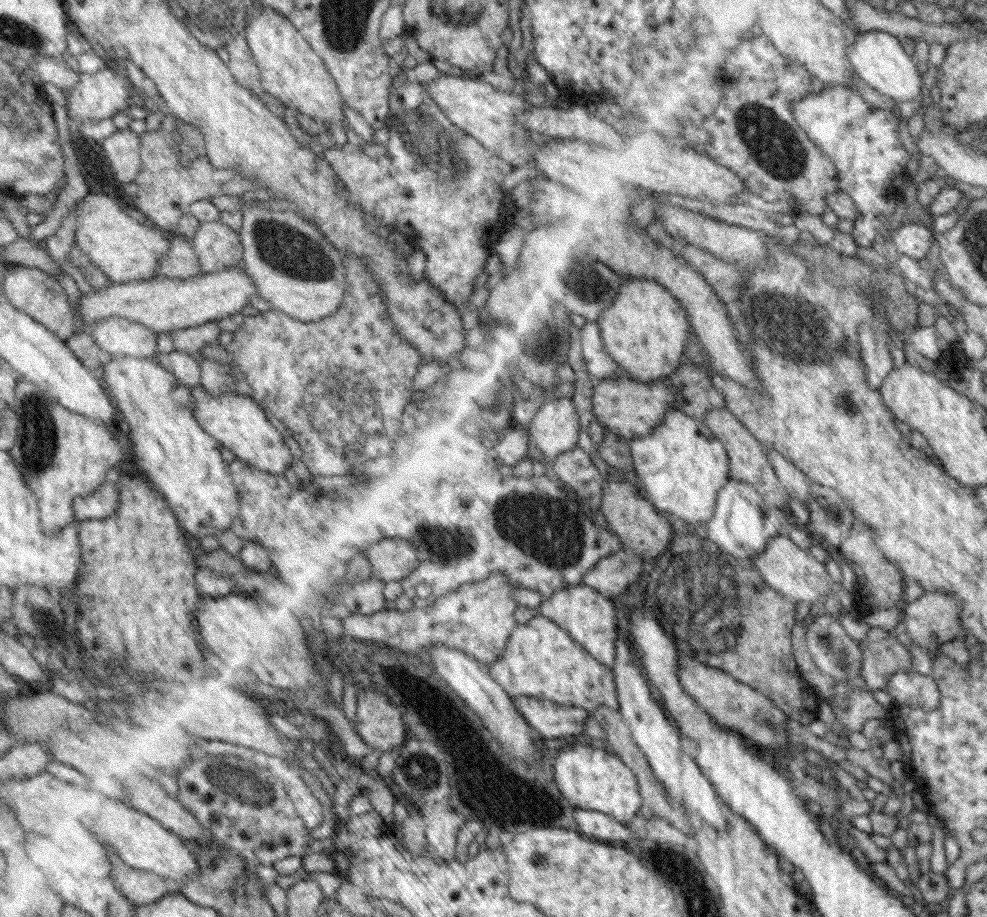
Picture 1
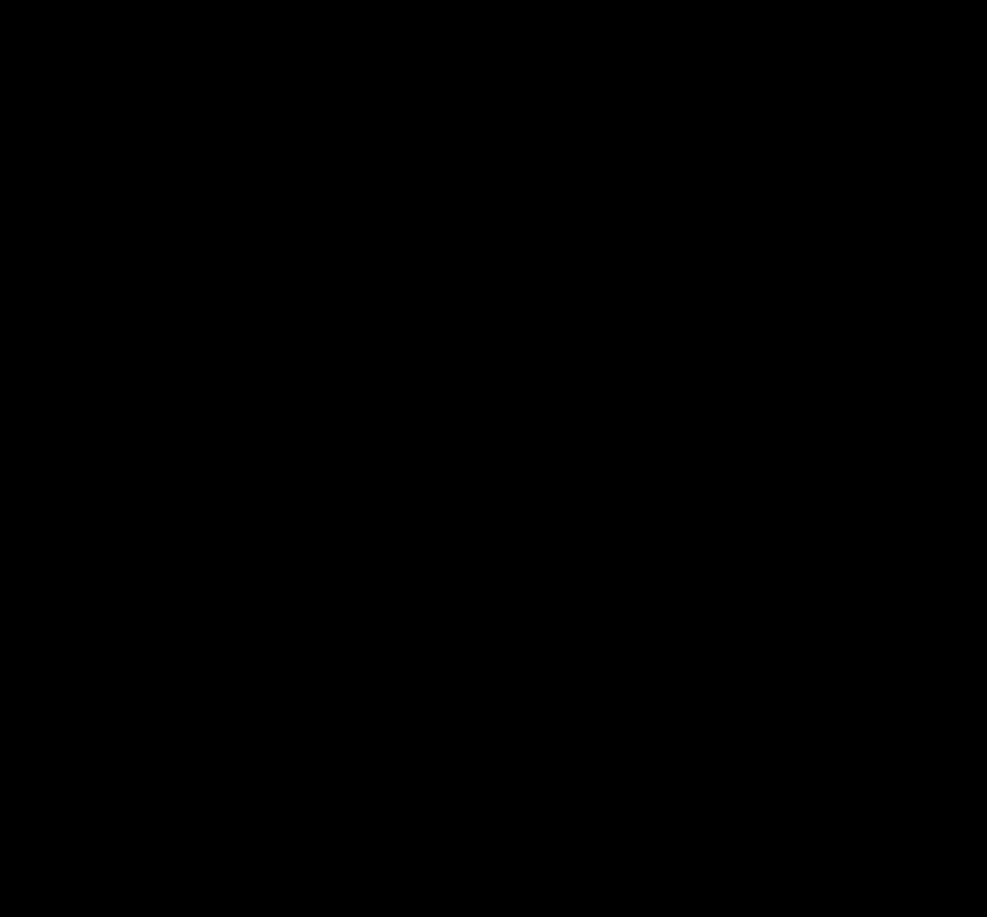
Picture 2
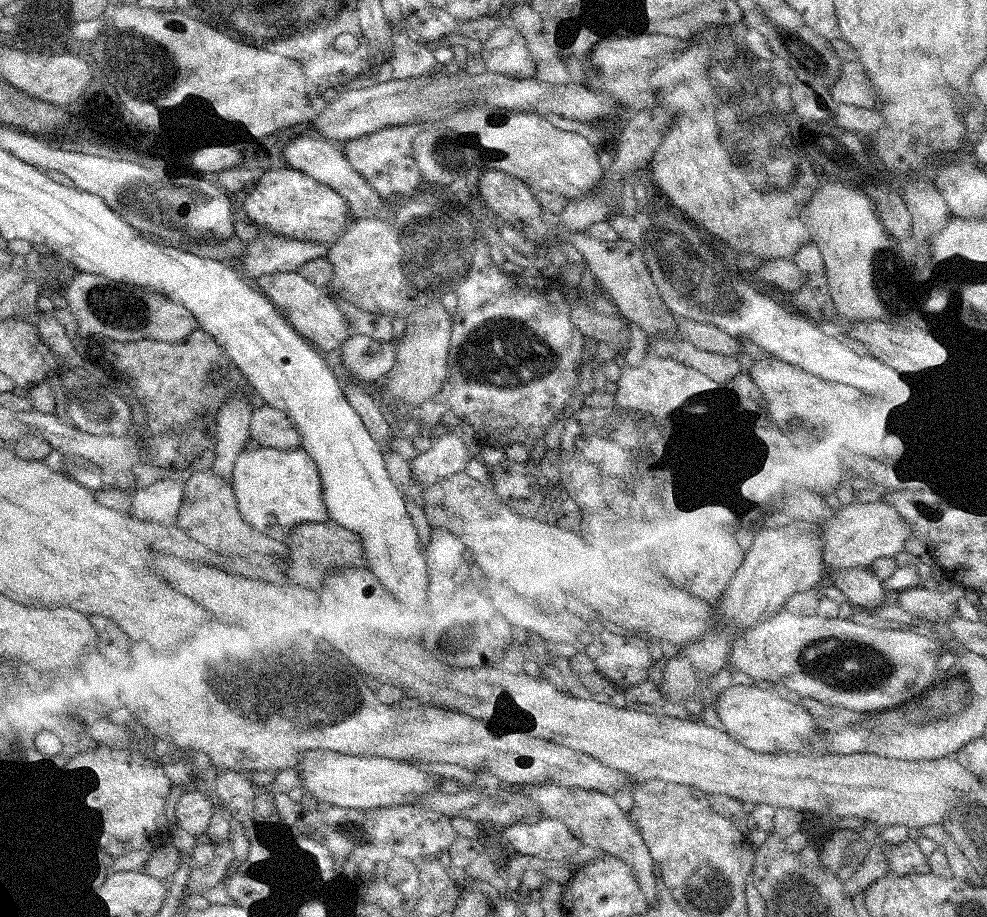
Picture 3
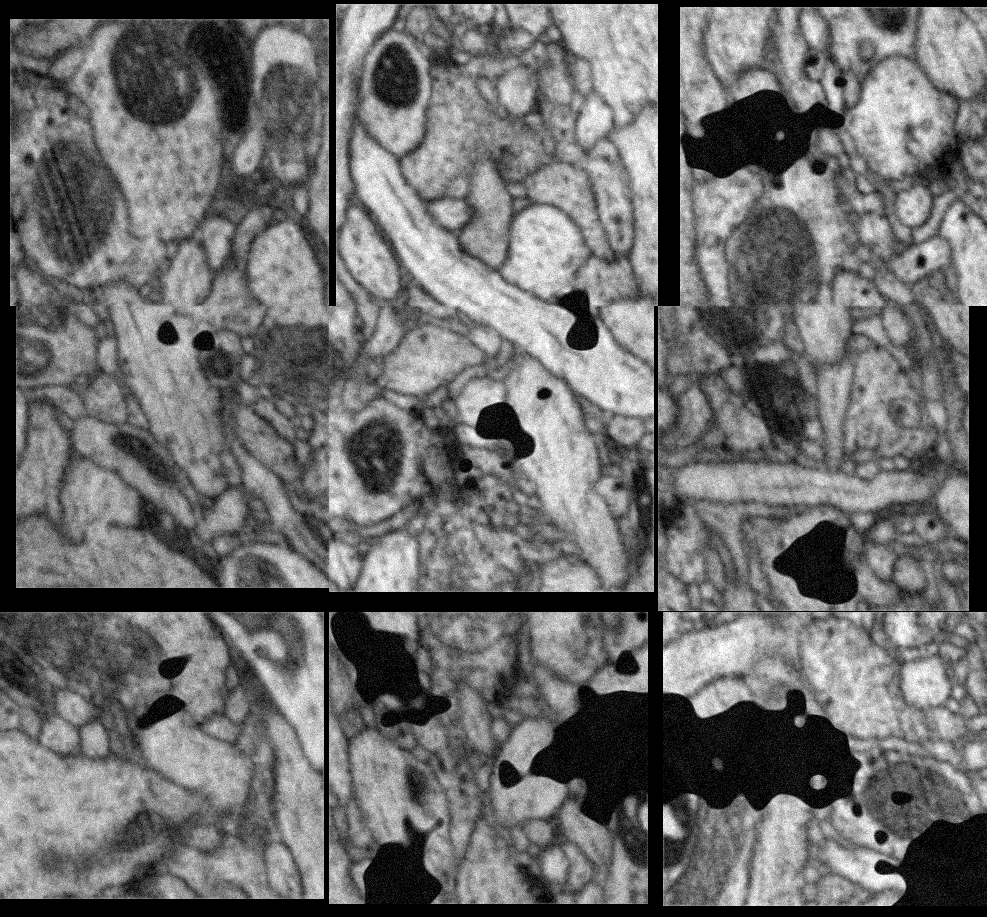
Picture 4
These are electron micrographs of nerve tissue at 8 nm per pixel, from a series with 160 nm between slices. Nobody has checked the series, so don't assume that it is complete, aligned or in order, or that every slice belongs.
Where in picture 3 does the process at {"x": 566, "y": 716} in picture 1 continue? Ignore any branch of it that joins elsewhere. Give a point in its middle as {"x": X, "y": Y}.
{"x": 265, "y": 254}

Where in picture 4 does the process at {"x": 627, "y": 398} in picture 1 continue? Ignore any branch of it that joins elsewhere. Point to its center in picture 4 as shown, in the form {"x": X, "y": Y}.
{"x": 599, "y": 283}

